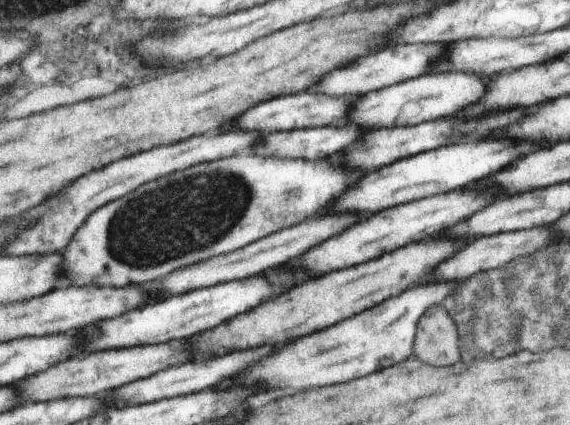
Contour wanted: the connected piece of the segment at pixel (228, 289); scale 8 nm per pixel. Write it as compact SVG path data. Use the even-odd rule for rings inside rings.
M279 268L279 270L270 270L263 275L249 277L241 281L221 283L184 295L165 297L157 300L155 304L149 303L144 307L131 309L121 316L108 321L96 322L93 326L85 328L81 332L81 336L83 336L81 350L85 354L91 354L91 352L99 352L99 350L110 351L143 345L171 344L173 341L189 339L193 335L222 325L226 320L234 319L239 314L246 313L262 302L270 302L273 297L282 295L285 290L289 290L291 284L295 284L297 280L305 280L305 278L309 278L309 276L303 270L287 274L282 268ZM89 334L91 334L91 342L89 342Z

